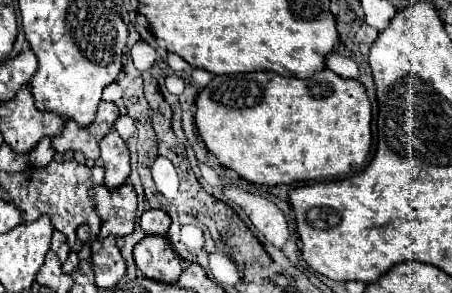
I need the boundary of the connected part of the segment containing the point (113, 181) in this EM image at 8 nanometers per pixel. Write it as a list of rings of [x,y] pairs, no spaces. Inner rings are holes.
[[[112,129],[108,135],[100,139],[100,151],[104,161],[104,171],[106,171],[104,185],[108,189],[116,189],[130,175],[130,151],[124,139],[116,133],[116,129]]]

